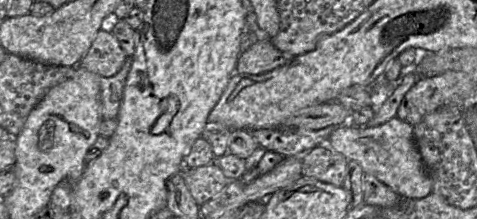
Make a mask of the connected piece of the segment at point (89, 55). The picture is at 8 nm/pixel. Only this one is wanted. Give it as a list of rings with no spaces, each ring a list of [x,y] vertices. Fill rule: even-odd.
[[[100,29],[79,65],[107,78],[120,71],[126,58],[113,33]]]

